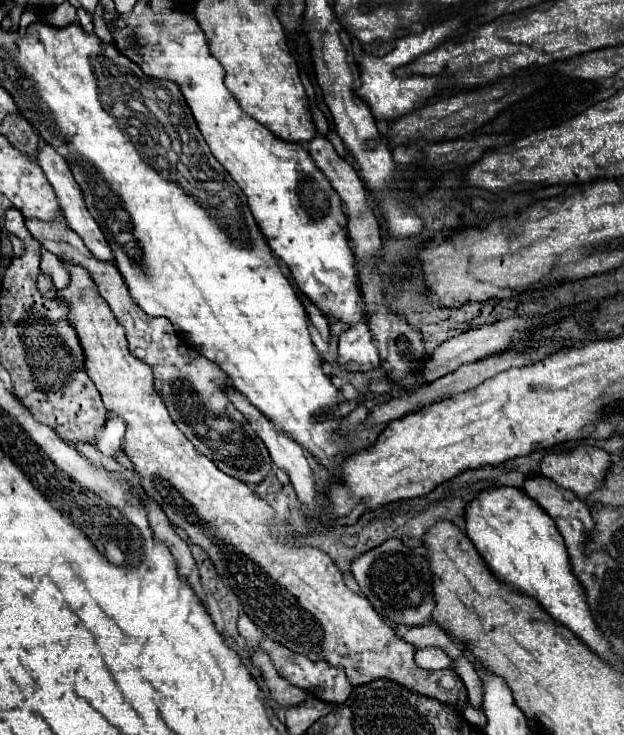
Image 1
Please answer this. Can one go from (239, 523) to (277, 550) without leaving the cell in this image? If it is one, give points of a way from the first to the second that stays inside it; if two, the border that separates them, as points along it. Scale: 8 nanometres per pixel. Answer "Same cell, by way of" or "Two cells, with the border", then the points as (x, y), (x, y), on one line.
Same cell, by way of (267, 542)

